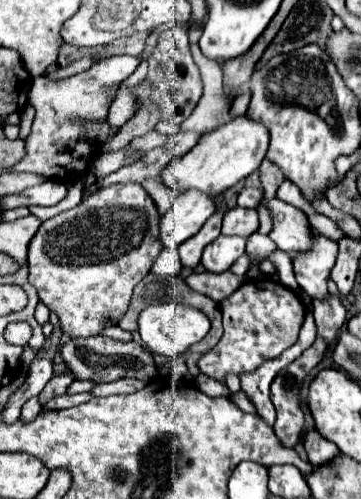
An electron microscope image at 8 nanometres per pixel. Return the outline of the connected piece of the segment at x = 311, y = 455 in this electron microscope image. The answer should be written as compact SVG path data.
M316 429L306 431L302 441L304 441L304 449L306 449L306 453L308 453L308 461L310 461L314 467L318 467L318 465L330 461L330 457L336 457L336 455L340 453L338 447L336 447L332 441L324 439Z

